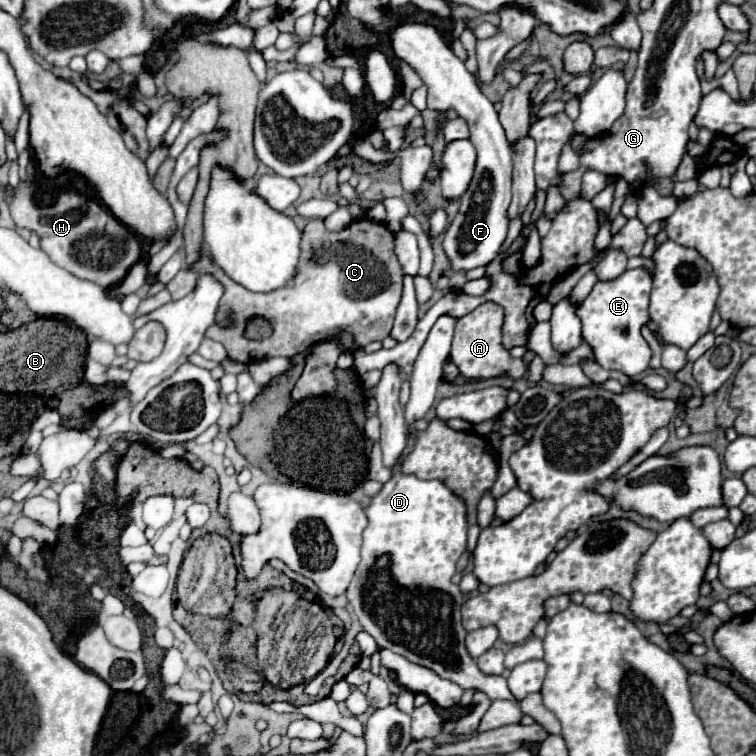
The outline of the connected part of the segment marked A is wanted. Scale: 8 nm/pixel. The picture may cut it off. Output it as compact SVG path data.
M483 303L469 315L457 319L451 357L459 367L461 375L471 379L491 379L503 371L507 371L511 379L523 379L527 375L527 365L523 363L523 359L513 359L509 351L501 345L501 327L503 327L503 307L495 303Z

